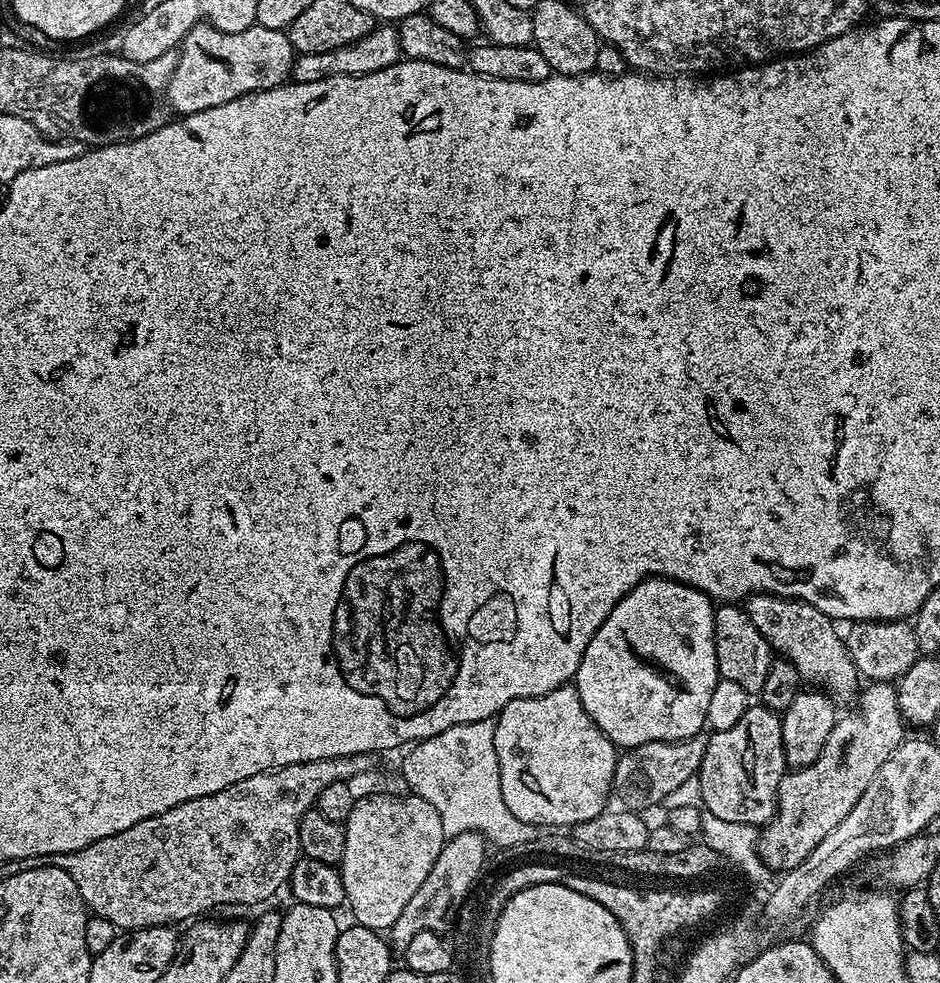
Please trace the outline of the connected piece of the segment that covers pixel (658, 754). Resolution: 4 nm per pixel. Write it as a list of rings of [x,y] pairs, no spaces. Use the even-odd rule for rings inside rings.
[[[699,732],[678,742],[646,742],[637,748],[629,748],[619,753],[612,790],[615,799],[620,799],[625,809],[643,813],[644,808],[652,808],[672,796],[688,779],[695,777],[702,766],[702,754],[706,754],[709,733]]]

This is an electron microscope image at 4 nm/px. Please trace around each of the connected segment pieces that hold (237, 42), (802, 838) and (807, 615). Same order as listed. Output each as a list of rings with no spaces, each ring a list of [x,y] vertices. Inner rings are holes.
[[[207,22],[196,24],[178,47],[166,103],[173,113],[189,116],[251,92],[279,88],[292,74],[294,49],[287,31],[255,23],[238,33],[223,33]]]
[[[869,683],[859,693],[860,709],[849,716],[841,715],[822,746],[822,752],[817,760],[805,768],[785,771],[778,786],[776,799],[777,815],[766,824],[759,833],[759,849],[763,862],[772,870],[785,872],[802,864],[818,843],[850,813],[858,798],[864,793],[868,783],[873,781],[874,774],[882,767],[882,762],[890,758],[894,750],[906,738],[906,725],[902,714],[898,710],[898,694],[896,684]]]
[[[769,592],[749,596],[742,607],[746,614],[750,614],[750,622],[758,626],[762,638],[768,640],[773,653],[790,661],[805,685],[823,690],[836,702],[848,700],[852,695],[853,699],[857,695],[862,677],[851,660],[841,629],[836,629],[839,627],[826,614],[822,614],[822,610],[814,610],[810,602],[775,596]]]

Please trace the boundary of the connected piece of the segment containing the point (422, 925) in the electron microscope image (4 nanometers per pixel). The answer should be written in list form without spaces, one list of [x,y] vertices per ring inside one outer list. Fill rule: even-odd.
[[[476,832],[458,834],[445,839],[442,854],[438,854],[438,862],[434,862],[430,874],[426,874],[426,882],[418,886],[414,898],[410,898],[410,903],[402,910],[402,914],[398,914],[398,922],[394,922],[390,930],[390,944],[397,953],[403,954],[406,946],[410,946],[410,941],[417,934],[447,933],[447,928],[455,922],[464,899],[471,894],[472,887],[475,886],[476,879],[484,868],[484,848],[486,849],[486,841]]]

